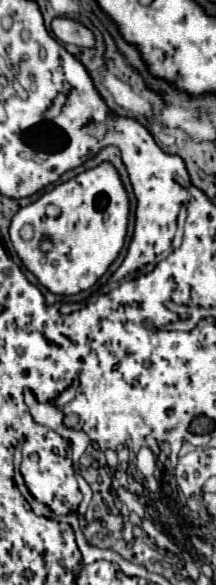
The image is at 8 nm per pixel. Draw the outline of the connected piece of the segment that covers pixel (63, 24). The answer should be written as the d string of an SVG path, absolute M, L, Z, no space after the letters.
M55 17L51 21L51 33L61 41L61 43L75 43L75 45L83 45L83 47L91 47L95 43L93 33L89 29L85 29L79 23L73 23L65 17Z

